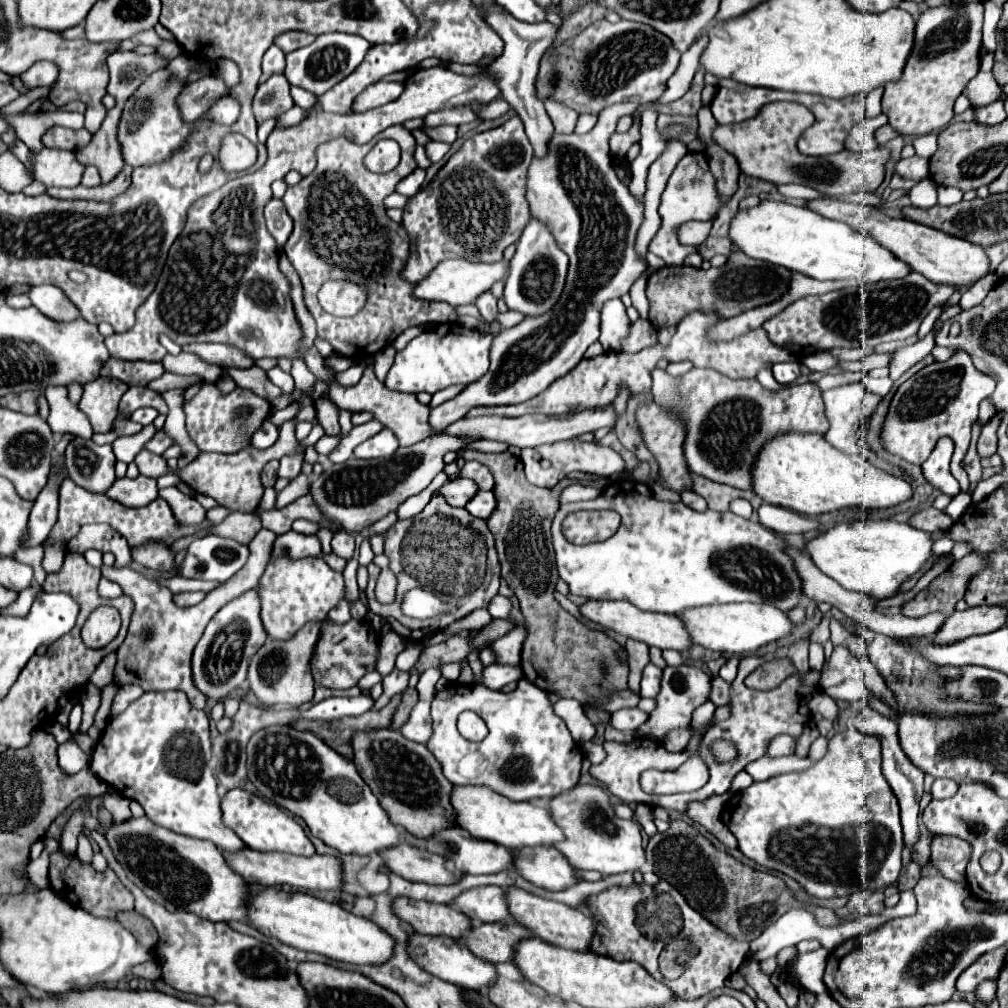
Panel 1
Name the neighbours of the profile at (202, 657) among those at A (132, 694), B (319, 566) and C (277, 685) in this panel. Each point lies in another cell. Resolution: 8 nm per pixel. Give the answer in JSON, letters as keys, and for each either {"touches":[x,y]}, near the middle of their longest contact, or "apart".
{"A":"apart","B":{"touches":[260,612]},"C":{"touches":[252,658]}}

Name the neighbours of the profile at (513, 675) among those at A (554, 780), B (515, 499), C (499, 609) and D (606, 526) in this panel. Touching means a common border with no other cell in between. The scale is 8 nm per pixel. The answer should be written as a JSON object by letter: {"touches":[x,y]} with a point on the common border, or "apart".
{"A":{"touches":[486,686]},"B":{"touches":[522,670]},"C":"apart","D":"apart"}

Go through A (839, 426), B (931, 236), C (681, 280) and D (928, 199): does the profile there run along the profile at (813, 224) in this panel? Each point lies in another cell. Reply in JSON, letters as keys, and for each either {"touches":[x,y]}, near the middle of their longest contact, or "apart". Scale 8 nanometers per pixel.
{"A":"apart","B":{"touches":[861,232]},"C":{"touches":[761,259]},"D":"apart"}

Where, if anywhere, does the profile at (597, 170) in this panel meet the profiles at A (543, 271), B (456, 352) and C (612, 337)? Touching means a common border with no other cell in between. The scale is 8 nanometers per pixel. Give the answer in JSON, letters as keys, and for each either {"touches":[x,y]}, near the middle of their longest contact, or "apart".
{"A":{"touches":[567,267]},"B":{"touches":[488,366]},"C":{"touches":[600,314]}}

